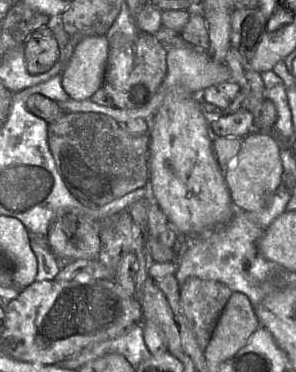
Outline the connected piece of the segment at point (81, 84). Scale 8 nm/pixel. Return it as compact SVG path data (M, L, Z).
M105 35L82 39L61 72L62 87L71 99L87 100L103 85L109 53Z

